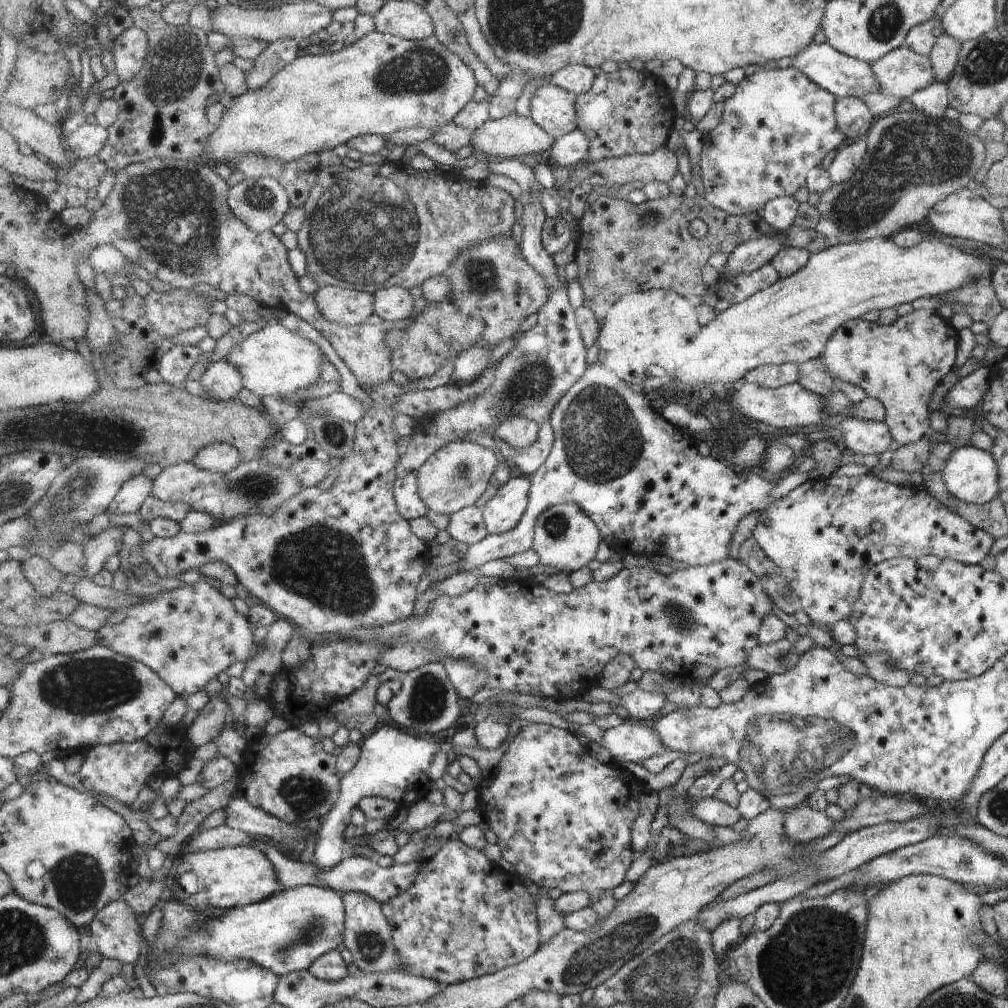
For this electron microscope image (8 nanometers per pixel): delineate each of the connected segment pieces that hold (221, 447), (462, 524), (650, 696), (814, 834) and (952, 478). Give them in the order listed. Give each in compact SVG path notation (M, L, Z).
M229 443L209 444L191 460L191 463L199 466L201 470L223 474L228 473L229 470L235 470L243 462L243 454Z
M475 505L465 507L450 516L447 531L451 538L468 545L476 545L489 535L485 524L484 511Z
M640 687L632 692L623 693L620 698L622 706L641 723L657 721L661 717L659 710L667 701L664 693L649 693Z
M798 804L783 813L785 838L795 842L807 842L821 838L835 830L835 821L824 812L810 809L806 804Z
M963 446L957 450L952 449L952 453L949 454L949 458L940 472L940 477L951 496L967 503L985 504L998 498L1000 492L997 488L999 472L991 454L973 446Z

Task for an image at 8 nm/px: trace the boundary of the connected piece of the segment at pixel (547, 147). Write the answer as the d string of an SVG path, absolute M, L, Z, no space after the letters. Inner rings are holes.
M515 112L511 116L486 122L475 130L471 147L495 158L512 159L527 154L549 154L554 141L553 136L547 134L529 115L521 116Z

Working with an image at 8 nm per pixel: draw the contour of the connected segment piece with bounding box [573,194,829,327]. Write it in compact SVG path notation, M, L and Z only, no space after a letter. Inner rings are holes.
M669 194L666 199L658 202L647 199L643 205L635 205L625 198L617 199L601 195L596 201L586 204L578 223L578 241L573 246L575 262L578 265L577 278L583 290L583 302L596 314L601 327L613 306L623 297L636 292L673 289L683 298L688 298L689 302L694 305L699 304L707 289L707 286L703 285L701 281L700 274L709 256L714 252L728 255L736 246L748 240L755 240L761 236L769 236L769 238L777 236L782 247L800 248L807 250L809 254L815 254L829 248L829 244L814 229L805 230L791 225L787 230L777 232L761 218L759 213L753 217L748 215L733 216L711 206L699 194L696 194L694 198ZM697 218L703 220L707 226L706 235L701 239L697 239L689 233L689 224Z

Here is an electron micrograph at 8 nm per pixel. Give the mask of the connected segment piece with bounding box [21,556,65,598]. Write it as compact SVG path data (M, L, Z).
M46 556L27 557L22 563L25 576L37 587L43 596L53 596L59 590L65 574L59 572Z

